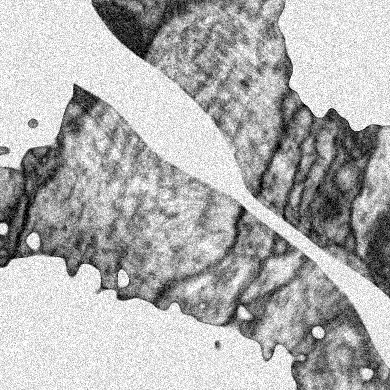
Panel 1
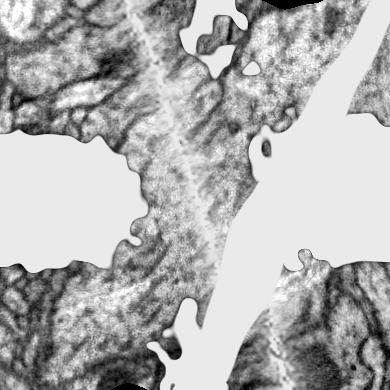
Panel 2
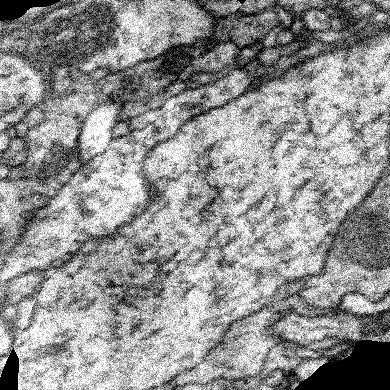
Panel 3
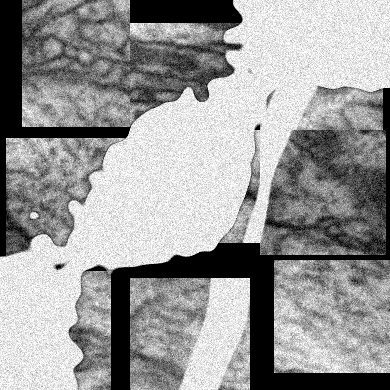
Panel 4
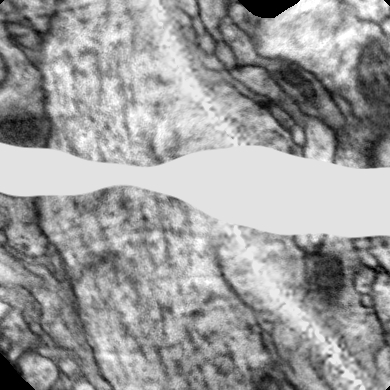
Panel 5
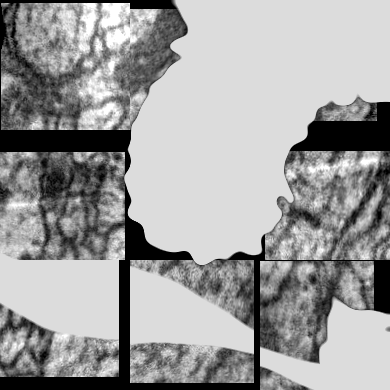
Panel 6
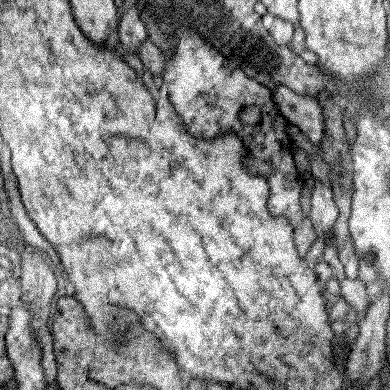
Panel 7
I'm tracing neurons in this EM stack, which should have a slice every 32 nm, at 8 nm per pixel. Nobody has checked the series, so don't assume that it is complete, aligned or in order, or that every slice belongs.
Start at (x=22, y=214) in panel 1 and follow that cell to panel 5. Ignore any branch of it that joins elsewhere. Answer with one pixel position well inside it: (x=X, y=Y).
(x=51, y=295)

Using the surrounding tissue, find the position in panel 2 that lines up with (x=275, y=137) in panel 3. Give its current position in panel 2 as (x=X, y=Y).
(x=143, y=251)

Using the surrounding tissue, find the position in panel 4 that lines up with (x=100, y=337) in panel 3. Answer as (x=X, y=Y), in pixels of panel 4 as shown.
(x=362, y=317)

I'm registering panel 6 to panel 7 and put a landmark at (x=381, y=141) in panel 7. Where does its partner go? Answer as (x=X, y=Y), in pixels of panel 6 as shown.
(x=14, y=158)

